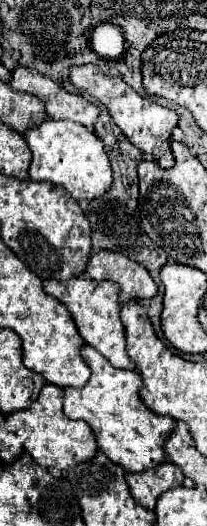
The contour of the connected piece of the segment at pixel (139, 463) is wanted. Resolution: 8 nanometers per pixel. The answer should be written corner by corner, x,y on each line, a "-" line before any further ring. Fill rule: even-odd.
83,346
81,352
91,368
91,378
81,390
63,390
63,412
71,420
85,420
95,432
101,452
115,464
123,466
125,472
145,472
149,468
155,468
157,464
167,462
163,444
167,436
171,436
171,432
175,430
177,420
171,416
159,416
143,404
139,396
143,380
135,370
113,368
107,358
91,346

